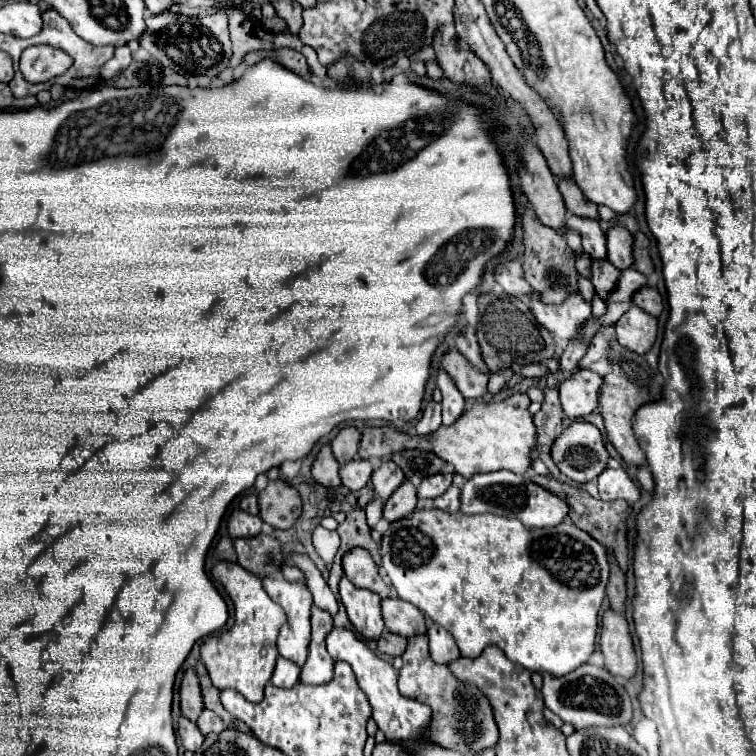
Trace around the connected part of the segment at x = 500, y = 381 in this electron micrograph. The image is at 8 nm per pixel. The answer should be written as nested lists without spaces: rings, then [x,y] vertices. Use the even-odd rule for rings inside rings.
[[[509,366],[499,368],[497,372],[493,372],[493,374],[491,374],[491,380],[489,380],[489,392],[497,394],[497,392],[511,380],[511,374],[513,374],[513,370],[511,370]]]

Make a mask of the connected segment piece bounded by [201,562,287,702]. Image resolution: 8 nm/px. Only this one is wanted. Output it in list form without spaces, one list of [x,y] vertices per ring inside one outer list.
[[[217,562],[211,568],[211,576],[225,588],[225,592],[233,600],[235,624],[229,630],[215,634],[203,642],[201,660],[215,688],[219,690],[233,688],[241,692],[249,702],[261,702],[263,686],[269,682],[279,657],[275,640],[279,628],[287,620],[285,610],[267,596],[259,576],[253,576],[237,562]]]

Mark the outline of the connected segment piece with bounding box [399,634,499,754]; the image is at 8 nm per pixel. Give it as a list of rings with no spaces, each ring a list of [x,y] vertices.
[[[425,634],[409,638],[409,646],[403,654],[403,668],[399,670],[399,692],[407,698],[415,698],[427,704],[433,714],[425,738],[453,752],[477,752],[493,748],[499,740],[499,730],[493,716],[493,706],[489,698],[479,688],[469,688],[461,684],[447,666],[439,666],[429,658],[429,640]]]

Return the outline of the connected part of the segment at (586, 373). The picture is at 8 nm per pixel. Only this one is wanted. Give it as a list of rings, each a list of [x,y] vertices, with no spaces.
[[[577,370],[559,384],[563,412],[571,418],[583,418],[597,408],[603,378],[591,370]]]

